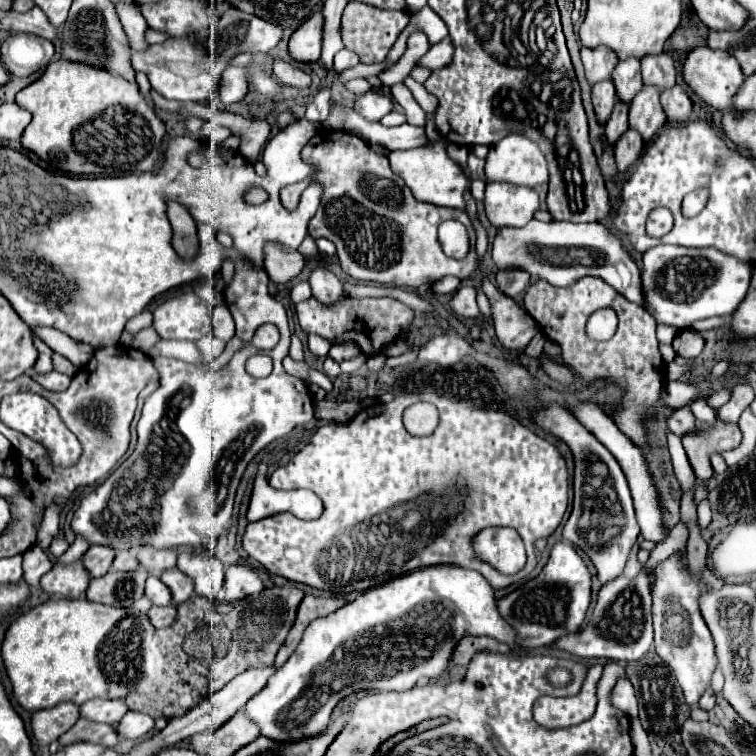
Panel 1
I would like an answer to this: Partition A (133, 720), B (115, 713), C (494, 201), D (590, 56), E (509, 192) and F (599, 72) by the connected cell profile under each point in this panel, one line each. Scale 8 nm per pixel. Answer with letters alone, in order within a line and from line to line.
A
B
C E
D F

